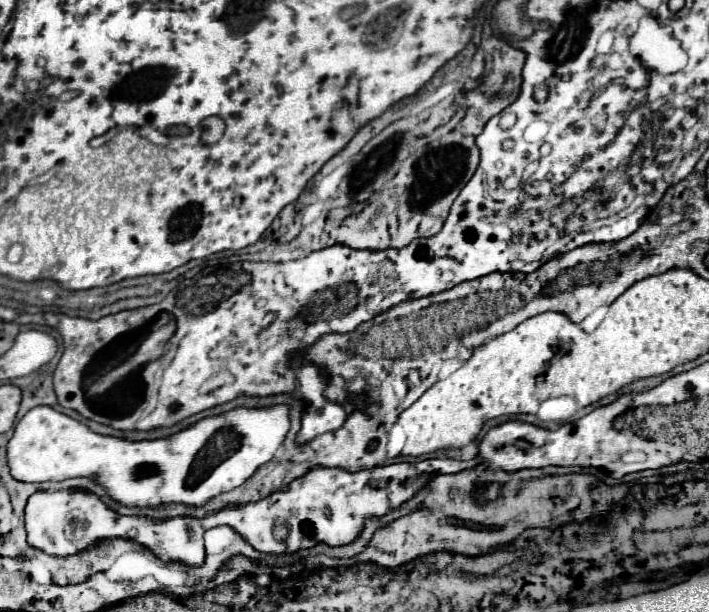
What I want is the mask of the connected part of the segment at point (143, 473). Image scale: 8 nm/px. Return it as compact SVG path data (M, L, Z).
M273 405L263 409L233 409L223 415L207 417L193 427L155 441L125 441L117 437L103 437L87 429L83 423L55 411L53 407L31 409L17 425L11 441L7 443L7 463L11 475L23 483L65 481L71 477L89 477L101 485L111 499L125 507L163 507L163 505L187 505L203 507L207 501L221 493L227 493L243 485L263 463L271 461L277 447L283 443L289 431L289 407Z

